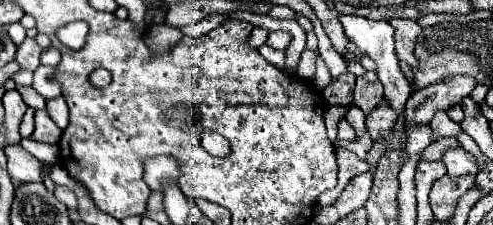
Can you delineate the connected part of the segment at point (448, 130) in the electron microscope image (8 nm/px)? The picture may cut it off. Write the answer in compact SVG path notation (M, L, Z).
M437 112L435 118L429 122L429 126L431 126L431 132L433 132L431 142L435 142L439 138L445 138L445 136L457 136L461 132L461 126L451 122L447 112Z

